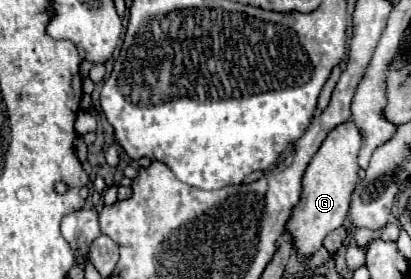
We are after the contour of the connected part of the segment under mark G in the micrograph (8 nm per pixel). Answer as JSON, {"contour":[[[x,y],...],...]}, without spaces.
{"contour":[[[354,121],[340,123],[334,127],[326,139],[322,141],[320,149],[312,157],[304,179],[302,179],[302,197],[300,203],[294,207],[292,219],[288,221],[286,229],[292,235],[292,243],[300,253],[300,259],[310,257],[316,249],[322,247],[324,237],[334,231],[336,227],[344,225],[350,207],[350,195],[358,183],[358,151],[362,147],[362,135]]]}

